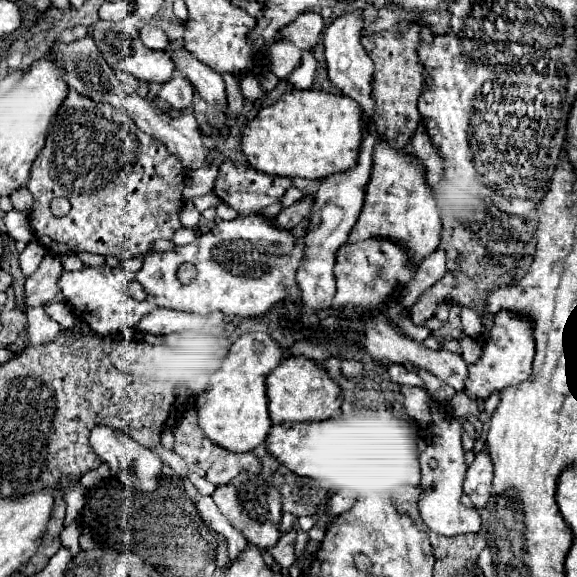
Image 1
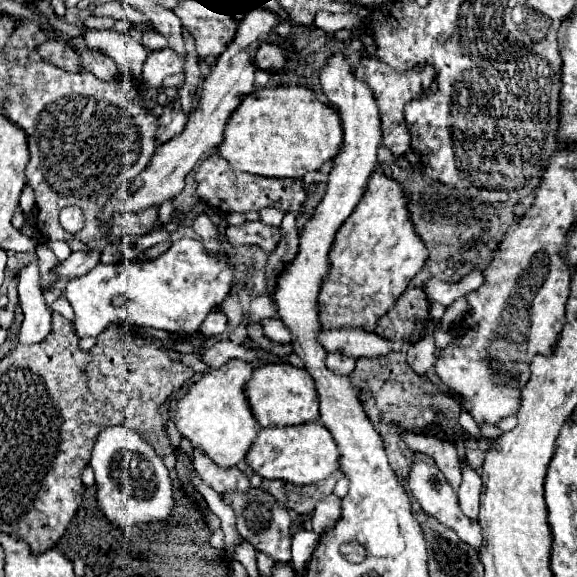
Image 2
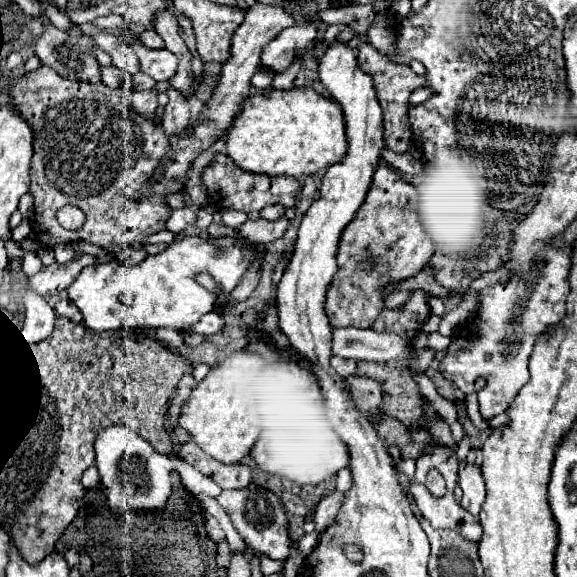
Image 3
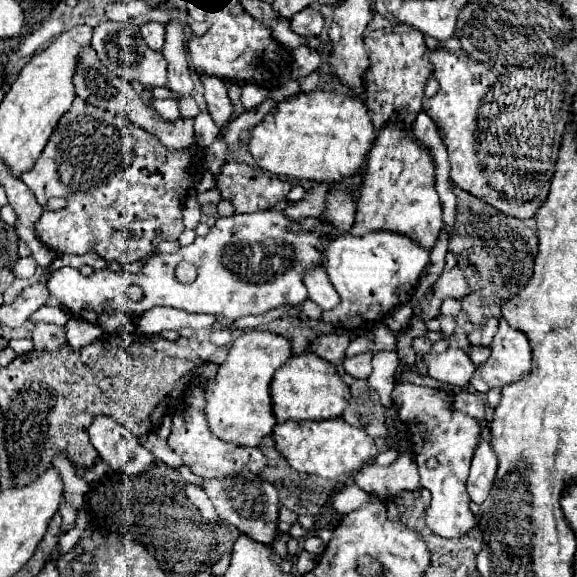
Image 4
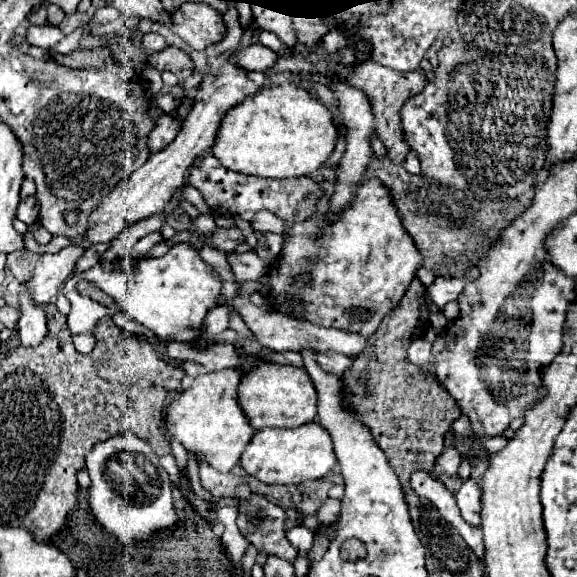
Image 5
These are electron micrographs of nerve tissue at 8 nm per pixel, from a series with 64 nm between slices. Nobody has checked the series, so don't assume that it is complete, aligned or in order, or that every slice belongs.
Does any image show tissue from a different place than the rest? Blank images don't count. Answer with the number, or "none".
none

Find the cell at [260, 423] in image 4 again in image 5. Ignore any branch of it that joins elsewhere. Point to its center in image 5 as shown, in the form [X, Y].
[207, 418]

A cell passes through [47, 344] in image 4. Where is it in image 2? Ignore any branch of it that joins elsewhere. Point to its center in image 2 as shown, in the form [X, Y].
[37, 314]

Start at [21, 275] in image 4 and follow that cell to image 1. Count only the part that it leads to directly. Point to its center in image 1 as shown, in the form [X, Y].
[31, 259]

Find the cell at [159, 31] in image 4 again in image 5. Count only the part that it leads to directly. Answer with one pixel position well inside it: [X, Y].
[153, 42]

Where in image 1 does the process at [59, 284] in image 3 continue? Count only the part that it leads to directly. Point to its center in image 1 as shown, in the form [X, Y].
[42, 288]

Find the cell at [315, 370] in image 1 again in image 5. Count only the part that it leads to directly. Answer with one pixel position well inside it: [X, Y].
[273, 395]

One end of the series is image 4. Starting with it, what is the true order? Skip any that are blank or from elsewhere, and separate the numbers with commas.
4, 1, 3, 2, 5

